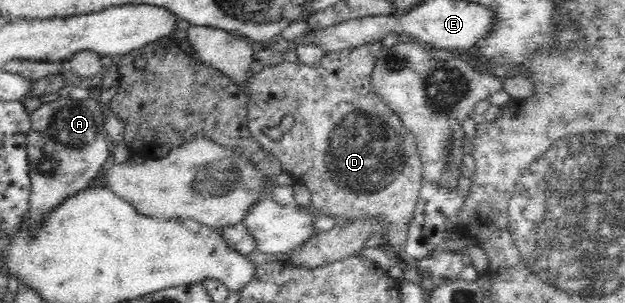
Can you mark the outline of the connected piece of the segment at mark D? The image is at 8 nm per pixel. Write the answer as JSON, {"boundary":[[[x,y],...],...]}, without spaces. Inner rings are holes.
{"boundary":[[[374,41],[371,43],[364,43],[355,47],[341,48],[334,51],[326,53],[322,60],[318,64],[304,64],[300,60],[296,62],[282,61],[280,64],[272,67],[264,67],[262,72],[258,74],[253,74],[248,78],[248,82],[245,84],[245,90],[247,91],[247,124],[249,125],[250,132],[255,140],[260,143],[263,147],[266,147],[268,151],[272,151],[276,158],[281,162],[281,169],[284,174],[290,175],[296,183],[306,185],[311,192],[311,206],[310,209],[316,213],[331,216],[340,221],[363,219],[364,217],[371,217],[372,215],[378,215],[382,219],[386,219],[390,226],[386,236],[384,236],[385,245],[384,248],[387,249],[391,255],[394,252],[400,252],[402,250],[401,245],[405,244],[408,234],[407,224],[412,218],[415,211],[415,206],[419,197],[419,192],[422,186],[423,180],[423,162],[418,156],[416,137],[414,133],[404,126],[403,120],[373,91],[371,80],[372,72],[375,67],[375,62],[378,56],[380,56],[383,44],[381,41]],[[284,116],[292,116],[294,119],[294,124],[284,133],[279,140],[274,140],[268,136],[268,130],[270,128],[276,128],[280,126],[280,122],[284,120]]]}

